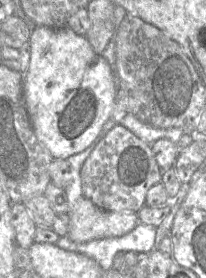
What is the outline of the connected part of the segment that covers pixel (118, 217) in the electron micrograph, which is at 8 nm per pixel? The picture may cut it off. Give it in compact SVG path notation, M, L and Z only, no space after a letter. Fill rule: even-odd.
M82 196L71 210L67 237L78 243L120 237L132 231L139 223L137 213L105 211Z

